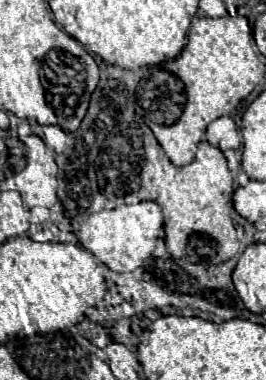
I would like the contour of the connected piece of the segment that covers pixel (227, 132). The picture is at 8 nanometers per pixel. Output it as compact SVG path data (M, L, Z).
M222 116L222 118L214 120L206 130L206 140L210 146L214 146L222 152L240 148L240 136L238 136L236 126L230 116Z

